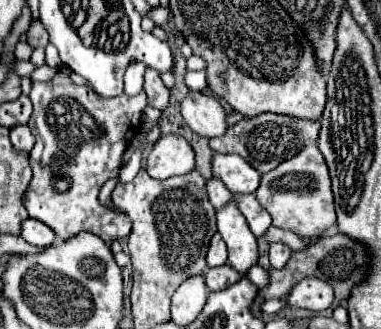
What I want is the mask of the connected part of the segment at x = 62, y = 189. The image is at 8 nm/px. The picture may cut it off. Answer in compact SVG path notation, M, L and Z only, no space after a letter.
M55 73L51 81L35 81L29 99L33 101L29 127L35 135L35 147L29 155L33 179L23 199L29 217L49 225L61 241L81 231L91 231L105 243L127 237L131 221L121 213L105 209L97 195L105 181L119 175L121 155L141 129L147 95L141 91L133 97L105 99L85 85L75 85L71 77Z

